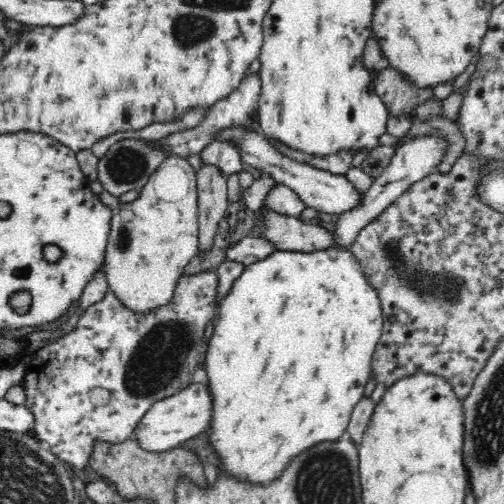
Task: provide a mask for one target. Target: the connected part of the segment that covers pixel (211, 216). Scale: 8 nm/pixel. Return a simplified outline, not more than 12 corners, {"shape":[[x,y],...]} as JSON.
{"shape":[[197,172],[199,252],[214,245],[228,206],[227,177]]}

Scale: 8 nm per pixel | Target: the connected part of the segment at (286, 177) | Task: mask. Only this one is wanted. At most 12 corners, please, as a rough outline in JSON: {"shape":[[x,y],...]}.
{"shape":[[222,129],[245,168],[291,188],[309,214],[342,214],[362,192],[278,151],[261,131]]}

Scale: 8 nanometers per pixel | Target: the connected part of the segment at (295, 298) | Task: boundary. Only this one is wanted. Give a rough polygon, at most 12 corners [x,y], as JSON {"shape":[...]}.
{"shape":[[278,250],[220,302],[218,466],[336,441],[384,324],[352,251]]}

